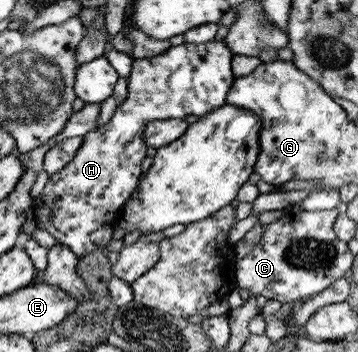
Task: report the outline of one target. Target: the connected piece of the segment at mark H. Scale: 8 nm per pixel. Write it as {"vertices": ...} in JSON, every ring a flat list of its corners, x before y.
{"vertices":[[211,39,201,44,184,41,181,45,170,45,159,55,132,59,131,70,126,76,127,97,119,103,108,123,82,137,83,141,73,159,59,172,49,176,41,194,32,199,35,210,31,210,34,211,36,228,45,229,51,237,65,245,79,258,95,249,105,247,115,229,114,225,120,217,123,204,142,175,140,165,145,157,141,141,143,128,149,121,183,119,189,115,200,118,223,106,227,90,232,87,232,81,235,79,229,64,232,56,222,39,217,41]]}

